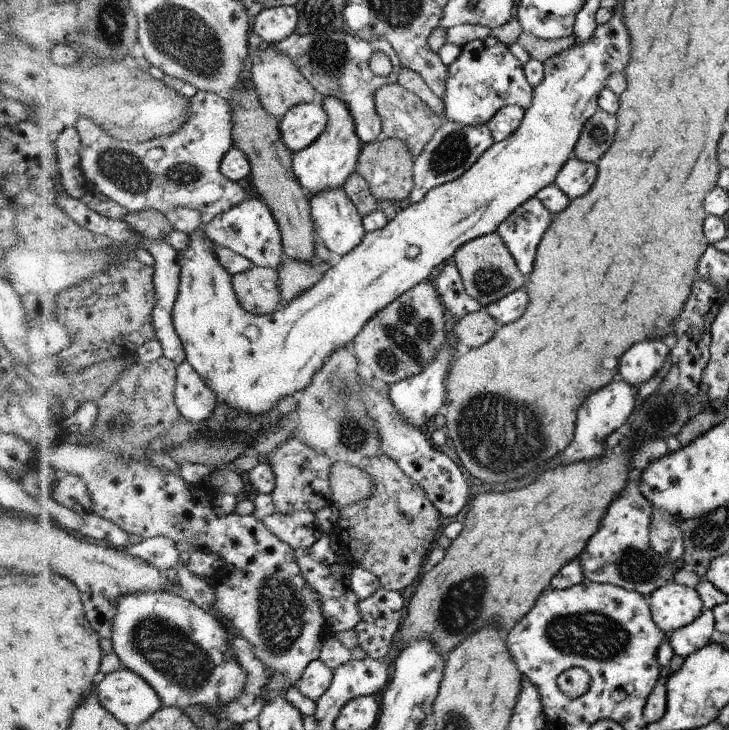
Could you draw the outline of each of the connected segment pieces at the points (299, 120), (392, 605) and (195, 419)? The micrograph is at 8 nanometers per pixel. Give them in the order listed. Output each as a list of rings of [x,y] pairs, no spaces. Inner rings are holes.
[[[320,100],[293,107],[281,122],[283,140],[293,154],[304,151],[326,130],[327,112]]]
[[[383,587],[359,602],[360,622],[354,630],[360,648],[368,657],[375,660],[386,658],[394,634],[404,620],[406,605],[400,591],[388,591]]]
[[[188,361],[179,366],[175,390],[178,409],[193,424],[202,424],[208,420],[219,404],[216,392],[208,387],[207,381],[203,380]]]

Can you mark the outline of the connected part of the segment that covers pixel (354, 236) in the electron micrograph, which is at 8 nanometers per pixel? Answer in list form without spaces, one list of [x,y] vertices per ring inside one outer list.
[[[342,188],[312,195],[310,204],[315,232],[331,252],[342,257],[363,243],[367,233],[362,218]]]

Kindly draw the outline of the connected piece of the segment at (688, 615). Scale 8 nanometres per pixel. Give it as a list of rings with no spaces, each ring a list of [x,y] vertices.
[[[674,581],[656,590],[647,600],[655,624],[664,633],[679,631],[703,615],[703,600],[699,593]]]

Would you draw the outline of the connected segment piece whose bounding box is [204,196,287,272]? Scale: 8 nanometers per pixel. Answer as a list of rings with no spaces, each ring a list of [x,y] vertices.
[[[261,196],[249,197],[241,204],[233,207],[229,212],[216,216],[208,221],[205,236],[210,242],[232,248],[258,267],[269,267],[280,272],[285,266],[287,253],[285,252],[283,233],[279,222],[272,213],[271,206]]]

